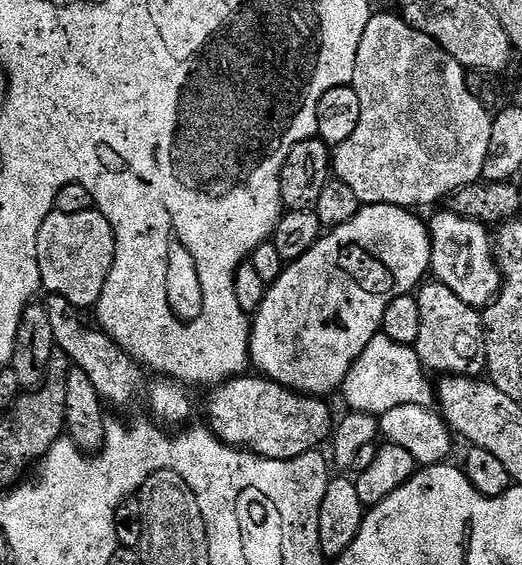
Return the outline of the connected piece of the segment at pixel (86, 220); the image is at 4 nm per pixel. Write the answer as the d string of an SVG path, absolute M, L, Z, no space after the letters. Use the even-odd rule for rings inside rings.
M54 210L43 216L43 224L35 237L35 265L44 292L65 297L65 301L80 309L94 308L105 289L114 260L115 234L99 210L85 213Z

